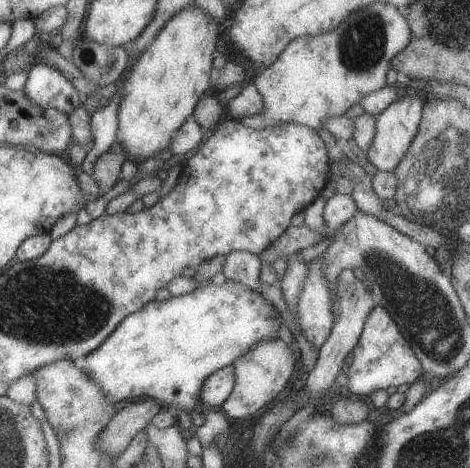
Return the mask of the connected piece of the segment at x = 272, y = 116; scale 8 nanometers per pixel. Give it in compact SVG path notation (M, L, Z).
M373 2L351 12L331 32L295 37L277 56L277 60L271 66L261 67L260 74L254 78L254 87L263 98L263 110L255 116L239 118L238 121L255 130L293 123L318 131L323 128L322 122L325 118L340 117L361 98L386 85L385 73L390 68L391 58L405 50L410 38L409 24L405 22L405 18L391 4L381 2Z

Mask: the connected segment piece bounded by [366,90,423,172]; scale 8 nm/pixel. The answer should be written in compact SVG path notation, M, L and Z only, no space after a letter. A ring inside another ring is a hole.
M406 91L404 97L393 104L389 104L385 110L382 110L375 116L375 132L371 146L366 152L368 162L374 166L377 171L391 172L399 164L399 160L405 156L413 136L417 132L422 114L423 96L414 92Z

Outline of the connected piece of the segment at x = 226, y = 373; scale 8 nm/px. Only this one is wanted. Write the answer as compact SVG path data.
M233 365L223 366L207 376L199 388L199 400L204 406L220 406L232 391L235 375Z

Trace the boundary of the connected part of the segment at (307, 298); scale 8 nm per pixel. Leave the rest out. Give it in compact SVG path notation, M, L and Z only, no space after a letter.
M316 257L306 264L307 278L297 298L297 318L302 334L307 342L319 348L331 330L333 312L331 312L331 294L327 280L321 274L321 260Z

